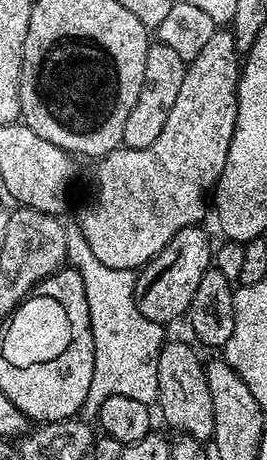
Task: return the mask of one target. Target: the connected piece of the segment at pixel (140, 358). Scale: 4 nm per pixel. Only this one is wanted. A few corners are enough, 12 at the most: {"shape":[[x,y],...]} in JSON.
{"shape":[[79,224],[94,379],[83,416],[112,395],[151,406],[165,326],[138,311],[136,273],[106,267]]}

